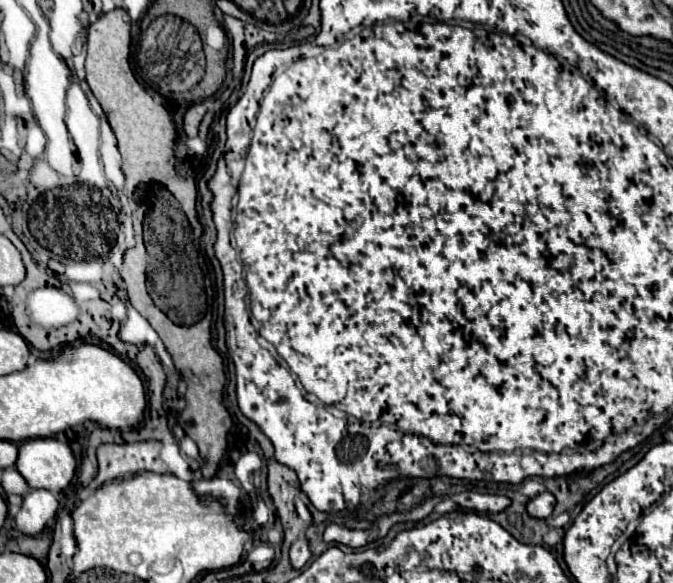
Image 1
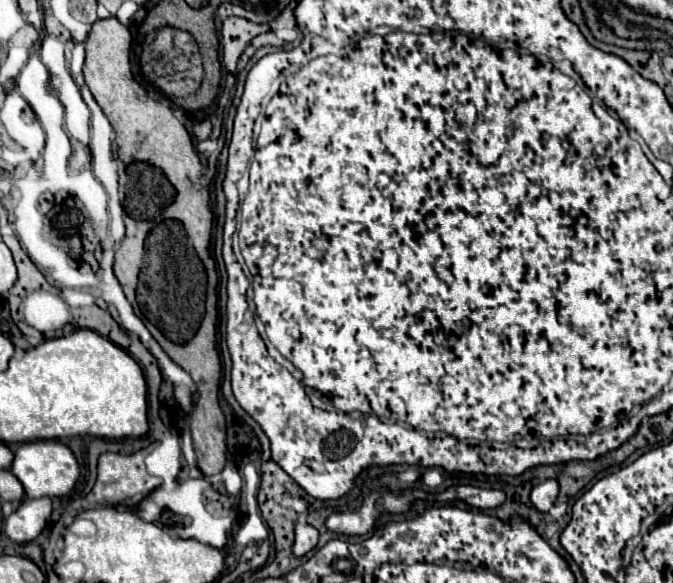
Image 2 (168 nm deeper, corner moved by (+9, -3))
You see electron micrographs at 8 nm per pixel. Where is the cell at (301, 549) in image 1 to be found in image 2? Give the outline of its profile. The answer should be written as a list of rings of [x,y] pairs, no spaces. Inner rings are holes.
[[[296,523],[296,537],[292,545],[294,557],[302,559],[310,549],[316,547],[316,543],[318,543],[318,531],[308,523]]]

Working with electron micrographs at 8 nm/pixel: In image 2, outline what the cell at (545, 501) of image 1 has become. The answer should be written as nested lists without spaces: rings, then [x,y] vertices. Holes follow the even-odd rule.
[[[546,479],[544,483],[540,483],[532,489],[530,501],[540,513],[548,513],[548,509],[556,501],[556,495],[558,495],[558,483],[554,479]]]

